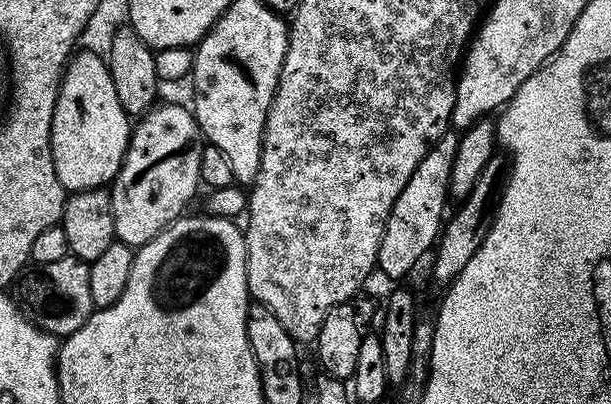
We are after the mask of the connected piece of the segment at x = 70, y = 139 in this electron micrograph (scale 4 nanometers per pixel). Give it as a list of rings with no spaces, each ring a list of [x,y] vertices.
[[[76,52],[63,70],[63,79],[59,82],[59,94],[51,124],[51,162],[64,190],[80,193],[86,189],[102,189],[110,186],[123,165],[127,144],[131,142],[132,128],[127,112],[117,100],[113,75],[109,71],[106,60],[95,53]]]

